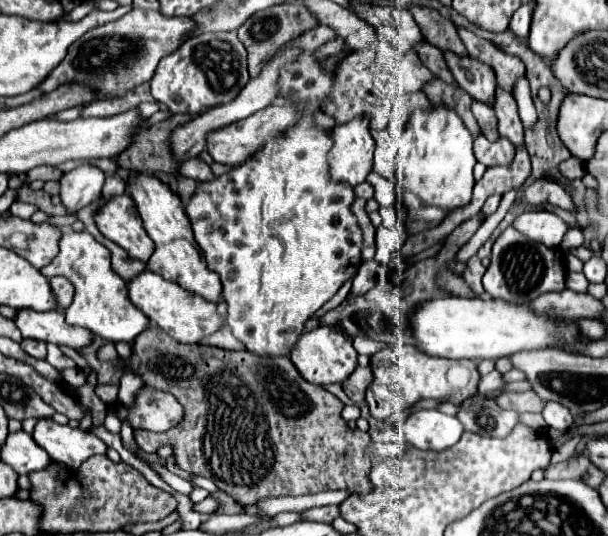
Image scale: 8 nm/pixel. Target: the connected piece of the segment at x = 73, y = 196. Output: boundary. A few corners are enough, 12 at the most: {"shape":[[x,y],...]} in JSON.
{"shape":[[80,165],[60,179],[68,215],[96,201],[106,177]]}

